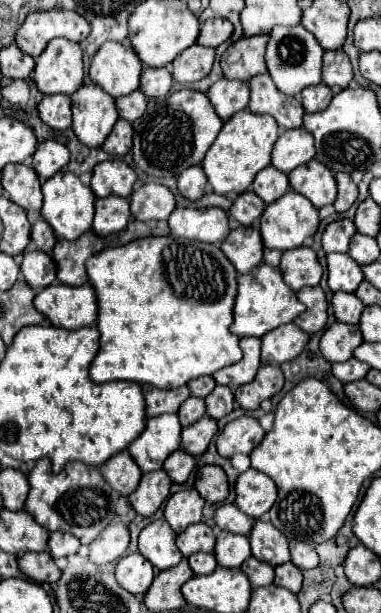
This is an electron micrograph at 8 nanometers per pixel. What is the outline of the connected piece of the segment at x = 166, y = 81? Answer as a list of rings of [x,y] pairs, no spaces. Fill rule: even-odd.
[[[147,66],[143,68],[139,90],[147,98],[165,96],[171,90],[171,86],[173,86],[173,78],[167,68],[147,68]]]

